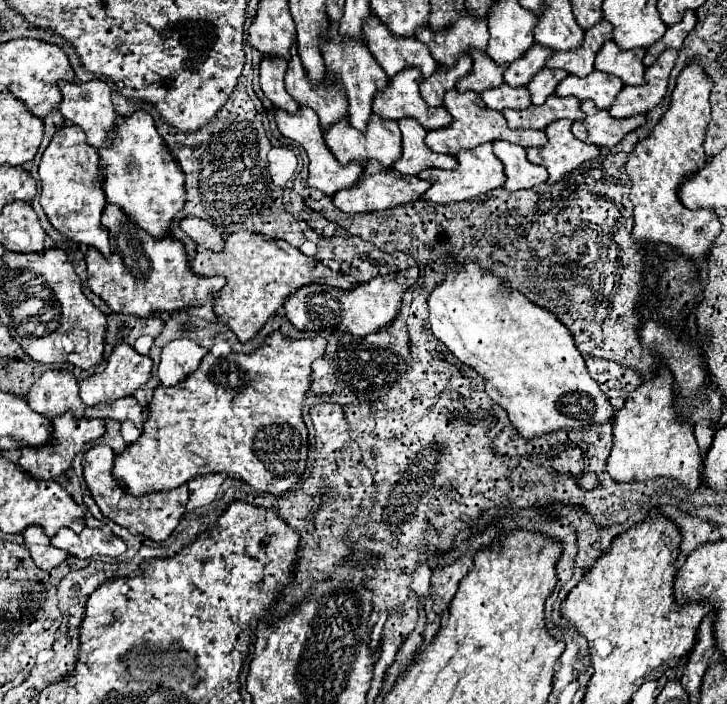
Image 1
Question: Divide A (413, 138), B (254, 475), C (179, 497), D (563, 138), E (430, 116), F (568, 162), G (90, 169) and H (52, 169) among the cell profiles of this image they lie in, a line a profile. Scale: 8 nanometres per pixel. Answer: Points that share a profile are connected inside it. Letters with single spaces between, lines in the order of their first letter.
A
B
C
D F
E
G H

